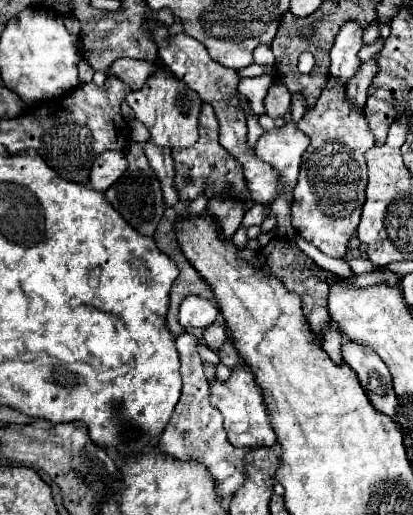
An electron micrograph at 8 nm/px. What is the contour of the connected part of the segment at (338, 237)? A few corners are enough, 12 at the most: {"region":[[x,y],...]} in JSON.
{"region":[[327,79],[311,137],[293,227],[343,259],[365,203],[365,111]]}

